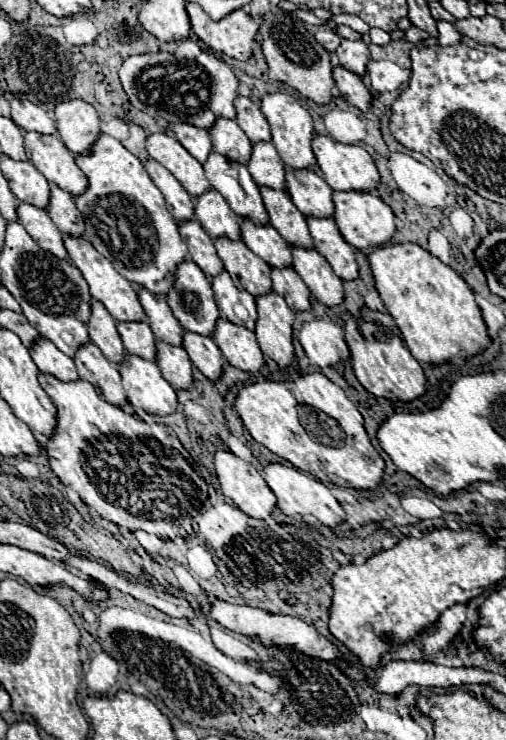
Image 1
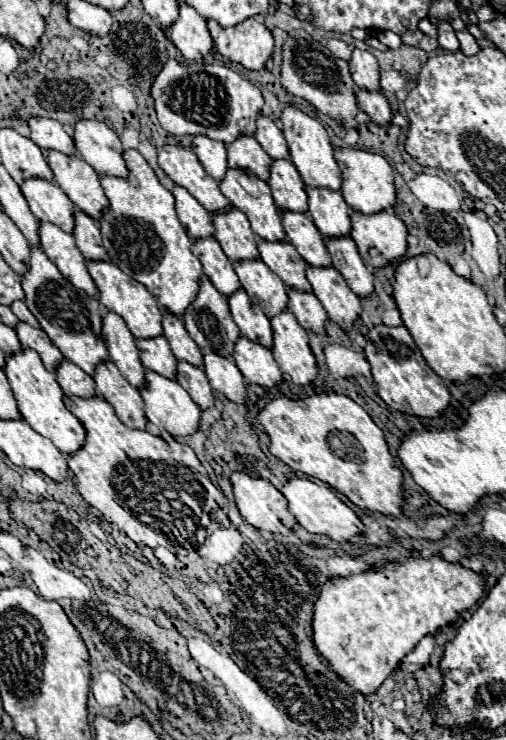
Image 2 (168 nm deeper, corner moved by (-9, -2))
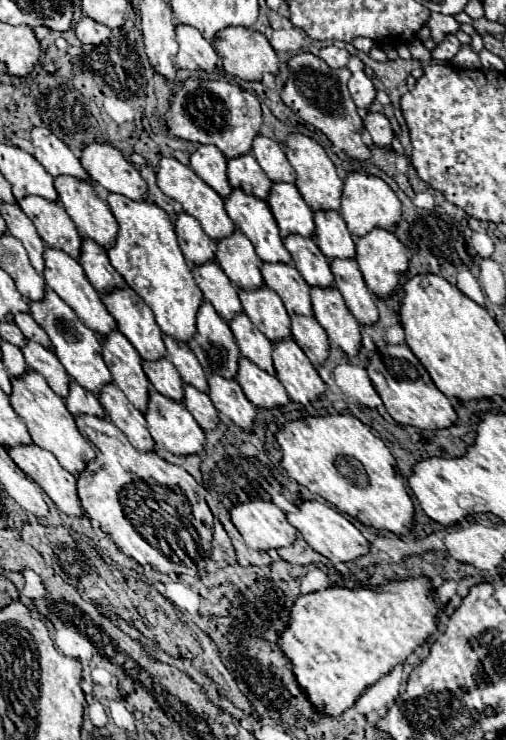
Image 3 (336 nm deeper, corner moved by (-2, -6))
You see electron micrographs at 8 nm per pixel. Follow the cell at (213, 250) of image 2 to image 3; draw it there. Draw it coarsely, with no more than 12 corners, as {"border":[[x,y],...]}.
{"border":[[217,262],[193,276],[225,320],[243,310],[237,288]]}

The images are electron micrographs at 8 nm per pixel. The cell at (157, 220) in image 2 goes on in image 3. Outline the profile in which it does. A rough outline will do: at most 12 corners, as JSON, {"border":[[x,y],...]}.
{"border":[[109,194],[111,266],[187,342],[203,292],[155,202]]}

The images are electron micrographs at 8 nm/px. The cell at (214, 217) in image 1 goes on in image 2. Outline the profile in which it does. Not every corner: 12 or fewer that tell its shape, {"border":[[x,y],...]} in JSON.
{"border":[[244,212],[214,214],[224,254],[256,260],[256,234]]}

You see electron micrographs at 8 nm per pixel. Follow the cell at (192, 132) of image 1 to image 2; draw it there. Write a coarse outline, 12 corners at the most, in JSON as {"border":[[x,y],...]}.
{"border":[[194,136],[192,152],[214,180],[224,178],[226,146]]}

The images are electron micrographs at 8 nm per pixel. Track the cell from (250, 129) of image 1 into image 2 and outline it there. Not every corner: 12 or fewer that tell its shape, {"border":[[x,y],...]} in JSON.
{"border":[[260,116],[254,138],[272,160],[288,160],[288,144],[274,120]]}

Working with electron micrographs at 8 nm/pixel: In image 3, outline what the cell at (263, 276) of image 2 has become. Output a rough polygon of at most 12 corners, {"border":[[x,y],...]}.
{"border":[[239,288],[245,314],[269,340],[291,334],[275,290]]}

